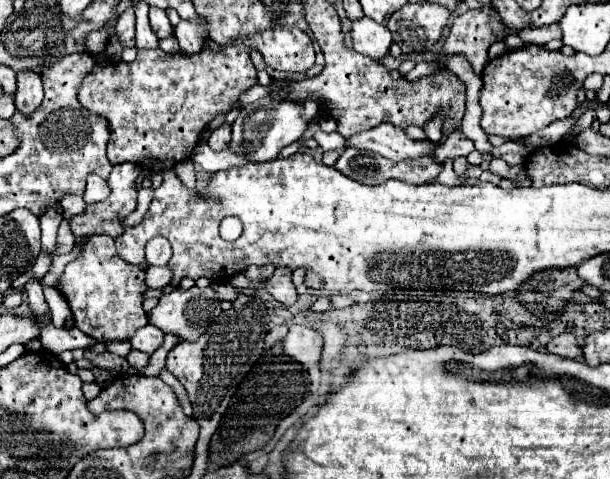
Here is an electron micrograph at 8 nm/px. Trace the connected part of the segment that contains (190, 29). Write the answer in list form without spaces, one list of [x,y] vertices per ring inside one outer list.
[[[182,20],[176,30],[174,30],[178,42],[180,42],[180,50],[184,54],[198,54],[204,50],[206,44],[206,34],[202,32],[200,24],[196,20]]]

